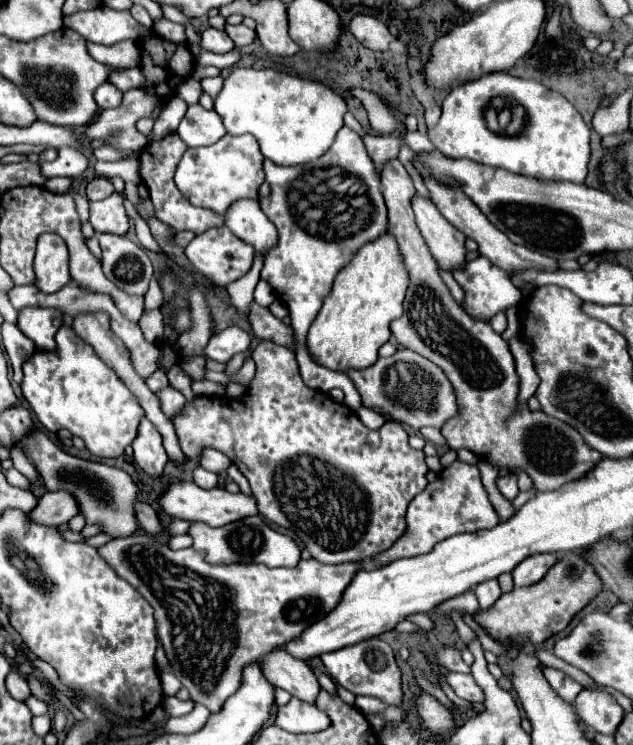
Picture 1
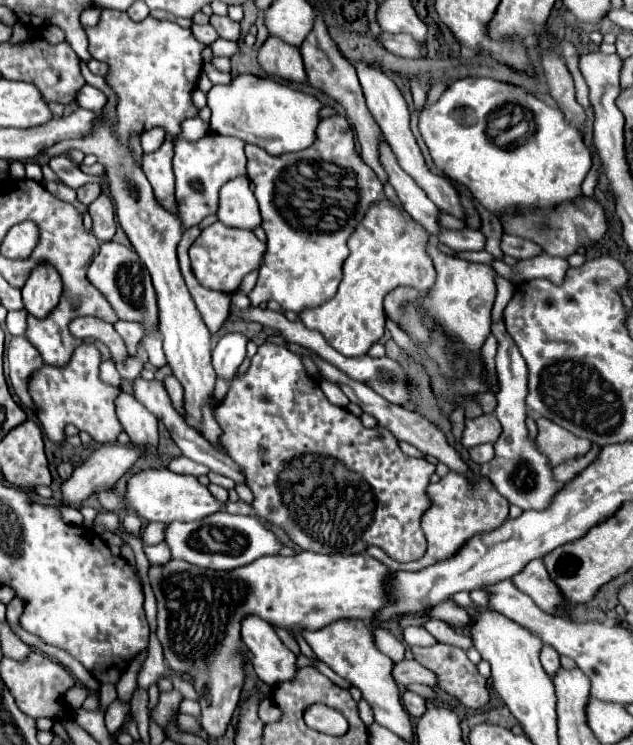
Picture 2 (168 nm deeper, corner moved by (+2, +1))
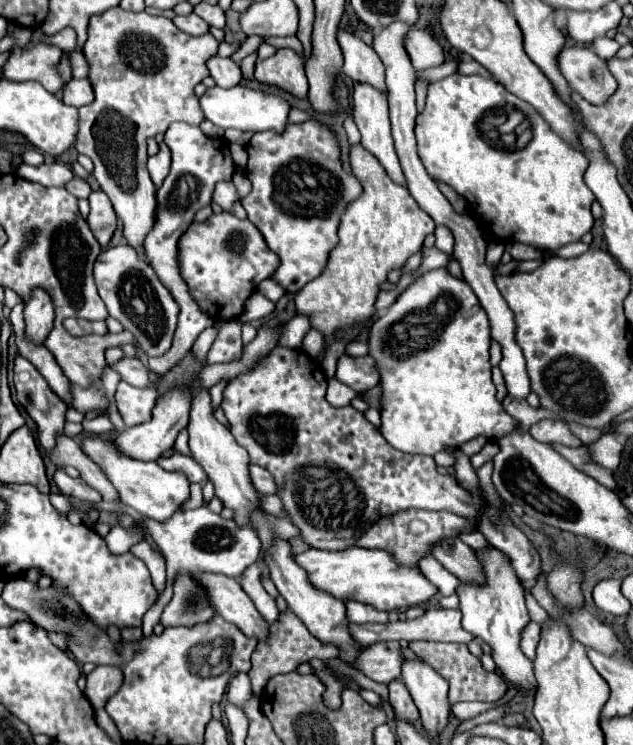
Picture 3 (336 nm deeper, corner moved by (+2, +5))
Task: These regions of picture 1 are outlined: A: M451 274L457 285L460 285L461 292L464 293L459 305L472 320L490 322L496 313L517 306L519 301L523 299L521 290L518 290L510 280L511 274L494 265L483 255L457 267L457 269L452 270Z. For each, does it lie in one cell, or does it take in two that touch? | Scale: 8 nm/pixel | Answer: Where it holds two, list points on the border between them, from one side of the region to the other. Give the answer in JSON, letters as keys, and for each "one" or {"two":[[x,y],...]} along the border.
{"A":"one"}

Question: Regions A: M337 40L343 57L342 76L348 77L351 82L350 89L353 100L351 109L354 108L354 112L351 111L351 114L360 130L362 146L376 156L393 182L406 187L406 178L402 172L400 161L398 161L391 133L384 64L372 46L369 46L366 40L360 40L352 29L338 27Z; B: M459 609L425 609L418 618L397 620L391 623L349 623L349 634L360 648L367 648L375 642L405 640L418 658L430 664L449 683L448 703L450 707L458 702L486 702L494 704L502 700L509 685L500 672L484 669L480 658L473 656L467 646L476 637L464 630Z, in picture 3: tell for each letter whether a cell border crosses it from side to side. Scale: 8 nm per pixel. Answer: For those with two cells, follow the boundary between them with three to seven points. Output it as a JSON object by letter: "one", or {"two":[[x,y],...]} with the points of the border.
{"A":{"two":[[351,83],[355,81],[367,82],[386,93]]},"B":{"two":[[408,642],[413,640],[456,641],[463,642],[466,645]]}}

